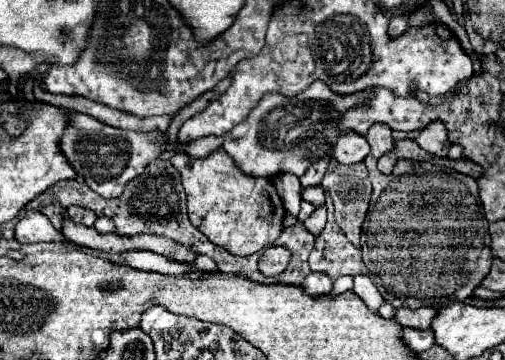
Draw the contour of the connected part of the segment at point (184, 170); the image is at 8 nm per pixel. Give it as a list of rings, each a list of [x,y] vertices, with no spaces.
[[[215,151],[205,159],[191,159],[185,157],[185,153],[175,153],[171,165],[181,173],[189,221],[193,221],[211,243],[221,245],[237,257],[249,257],[281,235],[285,207],[269,179],[245,175],[225,151]]]

